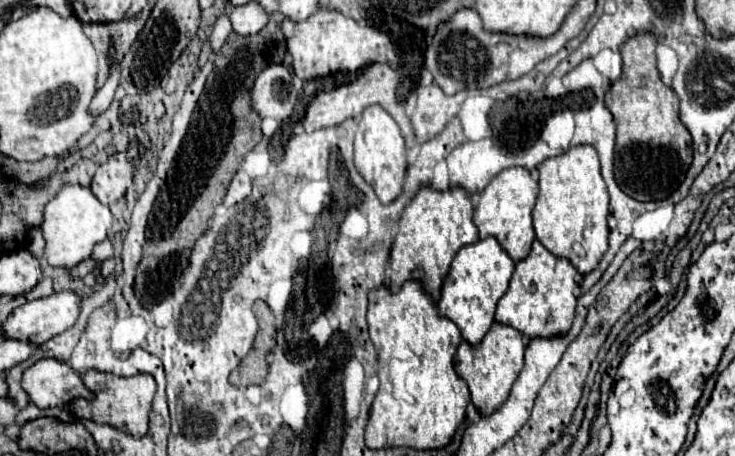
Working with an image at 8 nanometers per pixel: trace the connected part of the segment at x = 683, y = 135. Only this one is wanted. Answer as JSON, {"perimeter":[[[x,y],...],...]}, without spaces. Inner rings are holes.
{"perimeter":[[[651,32],[635,34],[621,46],[623,74],[605,94],[605,104],[615,116],[615,180],[637,200],[663,200],[683,182],[691,166],[691,134],[679,120],[679,98],[663,84],[655,62],[657,38]]]}

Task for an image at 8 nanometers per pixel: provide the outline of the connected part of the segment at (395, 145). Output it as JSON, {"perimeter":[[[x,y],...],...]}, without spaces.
{"perimeter":[[[379,104],[365,108],[359,118],[359,130],[355,136],[355,166],[365,182],[373,186],[383,204],[393,202],[401,194],[407,172],[407,148],[397,122]]]}

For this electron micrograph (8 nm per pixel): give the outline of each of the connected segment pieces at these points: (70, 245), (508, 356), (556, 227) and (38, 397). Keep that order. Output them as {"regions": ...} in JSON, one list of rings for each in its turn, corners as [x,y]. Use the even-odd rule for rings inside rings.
{"regions":[[[[67,184],[59,190],[59,194],[45,206],[45,220],[41,224],[41,232],[45,238],[45,260],[51,266],[73,268],[81,260],[91,256],[95,244],[103,242],[111,230],[111,210],[103,206],[95,194],[81,184]]],[[[493,322],[491,330],[477,346],[461,340],[455,352],[455,370],[467,382],[473,404],[481,410],[481,414],[491,412],[491,408],[499,408],[499,404],[507,400],[507,392],[511,390],[511,384],[517,380],[523,368],[523,350],[525,350],[523,334],[513,326],[499,322]]],[[[579,144],[543,160],[539,166],[539,186],[541,192],[533,210],[537,240],[555,256],[571,260],[579,274],[595,270],[607,252],[609,236],[609,194],[601,178],[597,150],[591,144]]],[[[43,358],[29,366],[23,372],[23,390],[39,408],[65,406],[75,398],[91,400],[95,396],[67,362],[55,358]]]]}

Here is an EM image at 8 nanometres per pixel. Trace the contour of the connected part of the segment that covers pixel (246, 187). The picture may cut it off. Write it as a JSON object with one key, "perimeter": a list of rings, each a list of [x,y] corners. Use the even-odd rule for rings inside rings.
{"perimeter":[[[239,170],[233,176],[233,180],[231,180],[229,188],[227,188],[227,194],[223,198],[223,204],[225,206],[233,206],[237,202],[243,202],[249,194],[251,194],[251,178],[243,170]]]}

